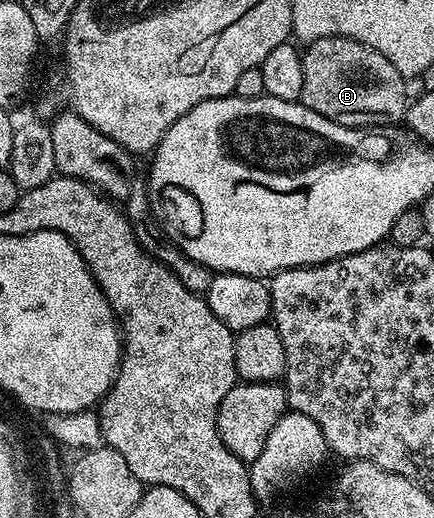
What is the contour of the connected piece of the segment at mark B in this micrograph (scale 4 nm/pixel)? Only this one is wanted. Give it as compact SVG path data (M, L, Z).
M325 37L306 44L302 57L305 85L301 85L301 101L313 113L321 113L321 117L337 121L337 125L364 129L404 122L409 106L405 77L377 49L349 37Z

